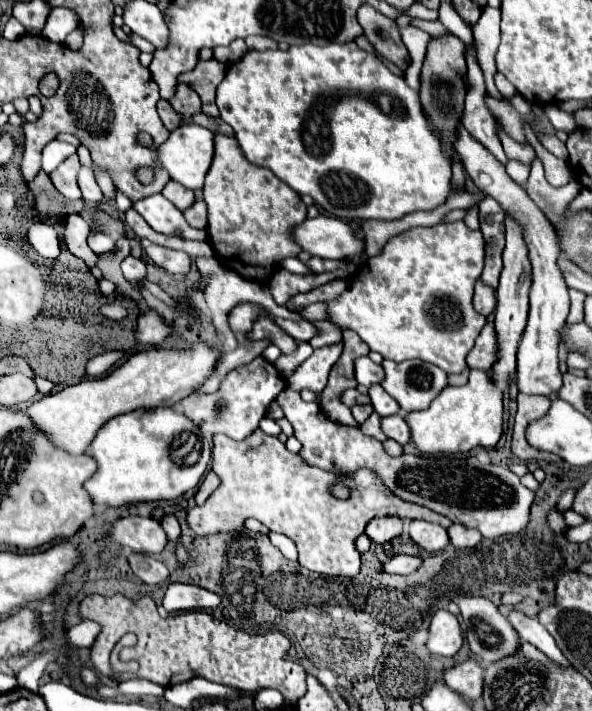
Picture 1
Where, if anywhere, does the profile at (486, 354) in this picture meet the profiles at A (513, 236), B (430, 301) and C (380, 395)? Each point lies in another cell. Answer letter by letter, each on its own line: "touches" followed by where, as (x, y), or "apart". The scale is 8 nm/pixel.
A: touches (497, 343)
B: touches (473, 346)
C: apart

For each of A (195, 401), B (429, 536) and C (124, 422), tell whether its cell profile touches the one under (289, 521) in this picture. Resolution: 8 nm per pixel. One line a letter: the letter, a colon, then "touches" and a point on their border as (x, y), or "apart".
A: touches (231, 437)
B: touches (428, 521)
C: touches (210, 459)

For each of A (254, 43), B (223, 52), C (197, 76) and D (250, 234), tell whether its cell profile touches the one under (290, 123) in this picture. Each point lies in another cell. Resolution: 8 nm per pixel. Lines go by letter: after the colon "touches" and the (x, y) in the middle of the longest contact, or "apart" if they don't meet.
A: touches (264, 49)
B: touches (239, 58)
C: touches (219, 84)
D: touches (264, 167)

